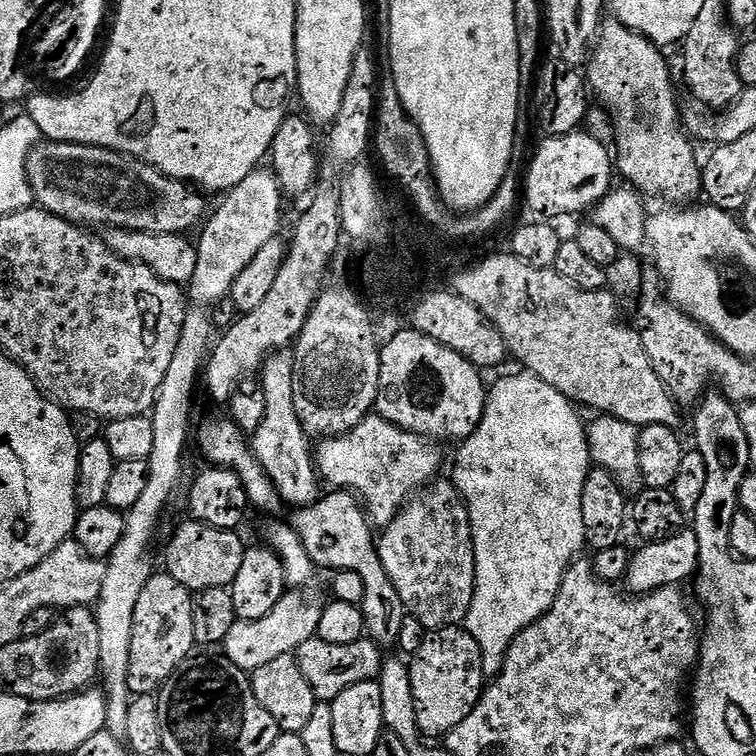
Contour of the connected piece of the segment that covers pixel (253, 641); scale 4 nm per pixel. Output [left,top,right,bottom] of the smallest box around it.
[222,590,321,673]

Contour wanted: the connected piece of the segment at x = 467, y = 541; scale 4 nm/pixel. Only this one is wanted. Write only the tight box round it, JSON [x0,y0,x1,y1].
[378,479,476,630]

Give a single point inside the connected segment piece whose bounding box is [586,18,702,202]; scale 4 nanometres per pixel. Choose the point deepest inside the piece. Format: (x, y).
(627, 71)

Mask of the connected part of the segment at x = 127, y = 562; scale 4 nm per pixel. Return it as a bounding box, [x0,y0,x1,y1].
[95,168,284,734]

